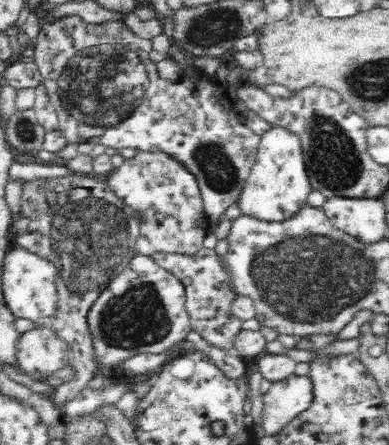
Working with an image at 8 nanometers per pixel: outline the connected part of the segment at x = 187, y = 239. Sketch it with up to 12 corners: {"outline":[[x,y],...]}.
{"outline":[[128,153],[106,184],[140,213],[132,252],[192,256],[212,224],[195,176]]}

